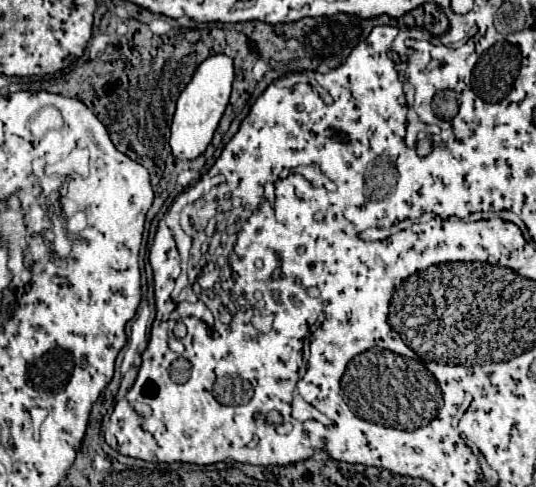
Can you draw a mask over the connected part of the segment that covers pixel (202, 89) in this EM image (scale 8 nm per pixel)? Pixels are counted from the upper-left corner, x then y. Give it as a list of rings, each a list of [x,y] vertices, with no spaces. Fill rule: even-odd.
[[[215,54],[203,60],[199,68],[195,70],[195,76],[187,84],[187,88],[179,94],[177,110],[171,122],[171,154],[179,160],[195,160],[199,154],[205,152],[209,146],[217,124],[229,104],[231,94],[231,82],[233,82],[233,60],[225,54]]]

